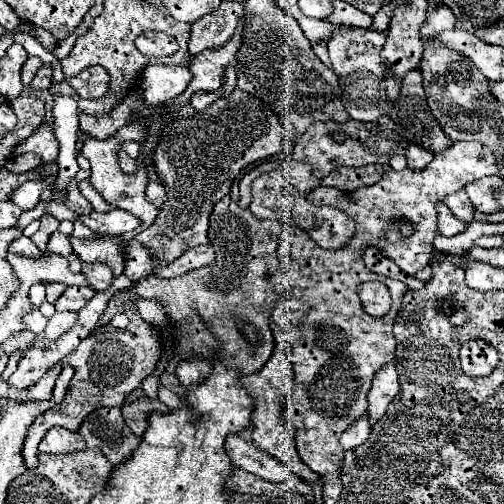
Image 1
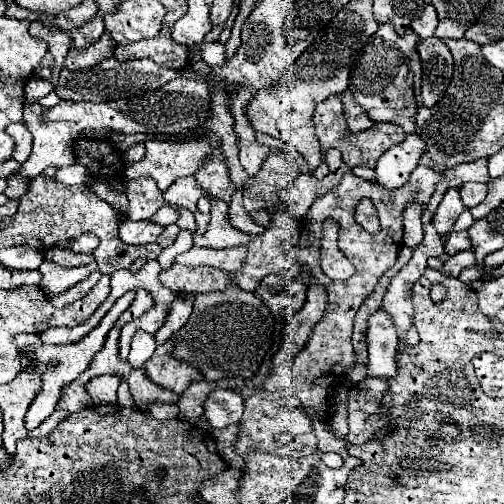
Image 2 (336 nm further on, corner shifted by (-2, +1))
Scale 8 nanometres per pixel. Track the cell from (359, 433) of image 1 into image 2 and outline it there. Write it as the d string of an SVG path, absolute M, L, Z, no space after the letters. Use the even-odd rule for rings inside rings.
M379 308L367 320L367 346L369 346L369 364L367 376L393 378L397 374L395 350L397 350L397 332L393 332L393 320L385 316L385 310Z

